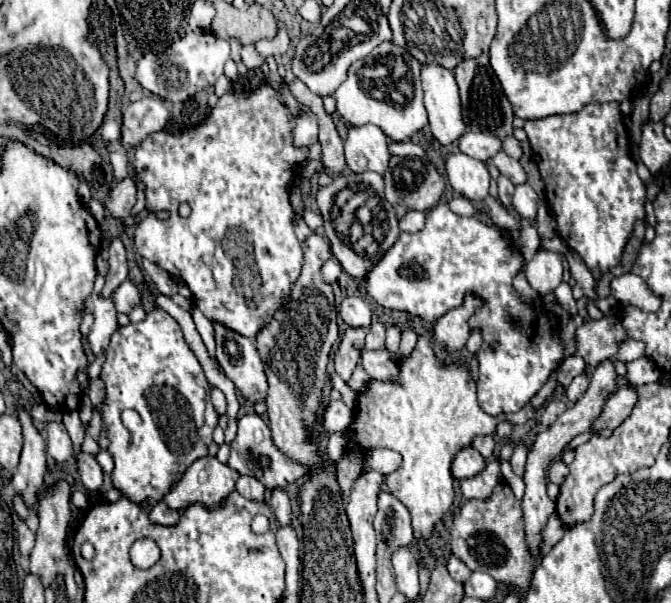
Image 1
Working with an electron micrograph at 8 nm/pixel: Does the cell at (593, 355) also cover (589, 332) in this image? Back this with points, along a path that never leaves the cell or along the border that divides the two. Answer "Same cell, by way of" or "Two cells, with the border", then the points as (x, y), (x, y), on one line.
Same cell, by way of (594, 344)

